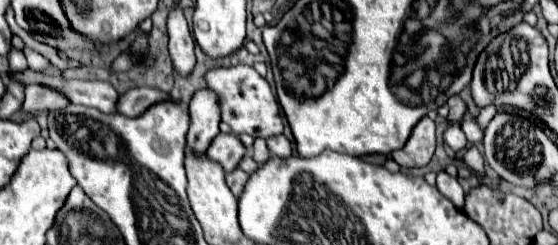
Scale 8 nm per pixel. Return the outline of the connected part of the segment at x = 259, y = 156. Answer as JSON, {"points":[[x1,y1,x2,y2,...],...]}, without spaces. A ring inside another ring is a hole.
{"points":[[254,139,254,145,252,145,252,159,262,165,270,159,270,151,266,147,266,141,264,139]]}

